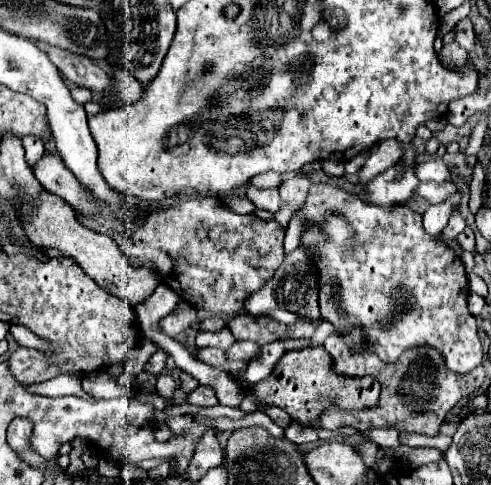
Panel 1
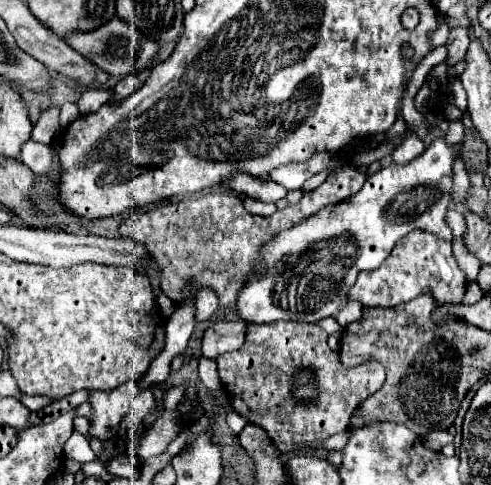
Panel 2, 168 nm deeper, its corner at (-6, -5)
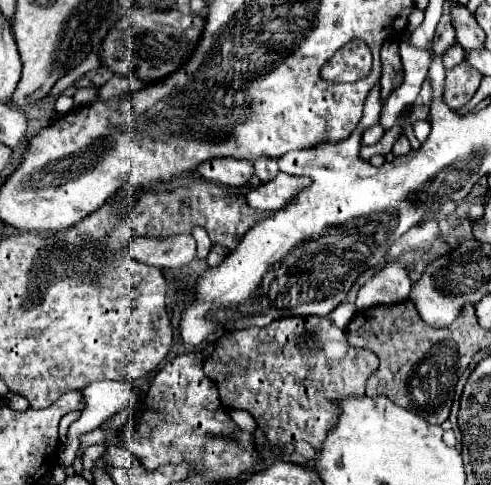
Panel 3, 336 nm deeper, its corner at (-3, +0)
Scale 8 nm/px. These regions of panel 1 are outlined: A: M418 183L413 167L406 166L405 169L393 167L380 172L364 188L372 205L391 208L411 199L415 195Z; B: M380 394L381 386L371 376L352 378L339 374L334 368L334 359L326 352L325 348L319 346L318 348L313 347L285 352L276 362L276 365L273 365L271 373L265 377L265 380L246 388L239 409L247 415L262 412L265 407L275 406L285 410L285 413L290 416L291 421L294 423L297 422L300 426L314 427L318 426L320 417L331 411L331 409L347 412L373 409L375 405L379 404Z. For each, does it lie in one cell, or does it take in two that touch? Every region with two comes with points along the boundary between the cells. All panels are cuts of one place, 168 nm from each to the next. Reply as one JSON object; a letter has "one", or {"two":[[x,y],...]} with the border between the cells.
{"A":"one","B":"one"}

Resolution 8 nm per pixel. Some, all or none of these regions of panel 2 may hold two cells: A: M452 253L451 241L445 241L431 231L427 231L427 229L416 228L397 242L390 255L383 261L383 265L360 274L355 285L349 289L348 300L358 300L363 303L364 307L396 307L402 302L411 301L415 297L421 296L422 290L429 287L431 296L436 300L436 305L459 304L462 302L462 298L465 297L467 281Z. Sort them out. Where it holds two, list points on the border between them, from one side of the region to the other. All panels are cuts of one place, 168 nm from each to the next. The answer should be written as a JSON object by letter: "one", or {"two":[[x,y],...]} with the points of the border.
{"A":"one"}

